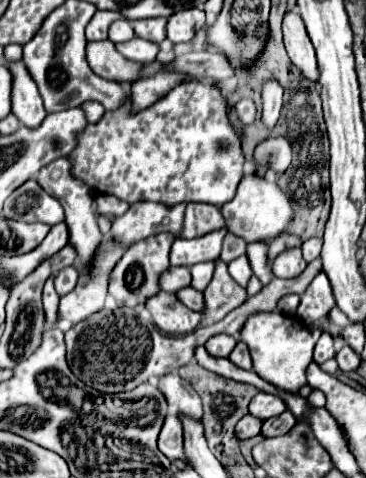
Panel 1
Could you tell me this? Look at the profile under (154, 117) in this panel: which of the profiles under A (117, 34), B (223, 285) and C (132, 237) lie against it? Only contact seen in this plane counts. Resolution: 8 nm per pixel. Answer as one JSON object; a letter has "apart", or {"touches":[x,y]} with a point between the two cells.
{"A":"apart","B":"apart","C":{"touches":[158,202]}}

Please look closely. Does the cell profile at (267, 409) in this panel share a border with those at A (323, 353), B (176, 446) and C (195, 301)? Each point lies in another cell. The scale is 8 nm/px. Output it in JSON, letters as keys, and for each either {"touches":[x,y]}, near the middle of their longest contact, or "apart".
{"A":"apart","B":"apart","C":"apart"}

